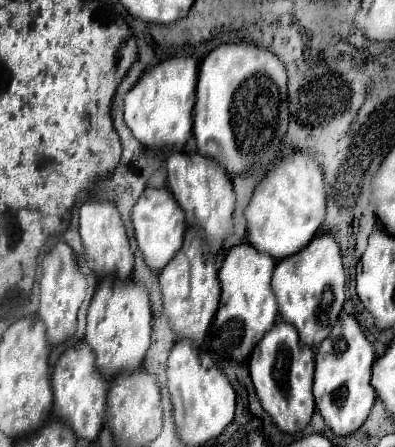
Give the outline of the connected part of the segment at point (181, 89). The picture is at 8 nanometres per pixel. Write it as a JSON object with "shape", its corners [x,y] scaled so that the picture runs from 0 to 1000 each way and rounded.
{"shape":[[[435,125],[395,148],[375,152],[354,179],[334,192],[329,206],[314,210],[314,273],[339,300],[349,318],[375,331],[461,331],[486,300],[486,242],[491,242],[491,201],[496,201],[496,170],[501,170],[501,139],[481,125]]]}

